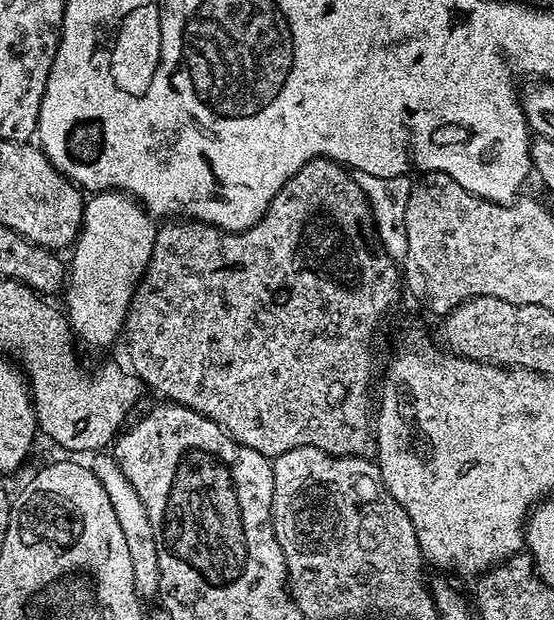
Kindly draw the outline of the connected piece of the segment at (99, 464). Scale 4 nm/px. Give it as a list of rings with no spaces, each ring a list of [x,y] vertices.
[[[99,450],[89,457],[88,466],[96,478],[100,478],[100,486],[108,494],[112,502],[112,510],[116,510],[116,519],[120,521],[120,530],[124,534],[124,542],[128,545],[128,554],[132,558],[132,574],[134,575],[134,585],[139,597],[143,601],[149,602],[150,599],[159,595],[160,586],[160,566],[158,565],[158,555],[156,554],[156,534],[152,530],[152,522],[146,513],[144,502],[140,494],[132,487],[132,482],[124,478],[124,472],[114,460],[109,451]]]

